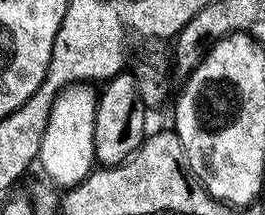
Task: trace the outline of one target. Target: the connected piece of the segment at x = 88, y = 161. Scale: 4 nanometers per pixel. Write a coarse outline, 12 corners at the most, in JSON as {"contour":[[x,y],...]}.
{"contour":[[98,89],[59,94],[39,153],[58,189],[96,167]]}

